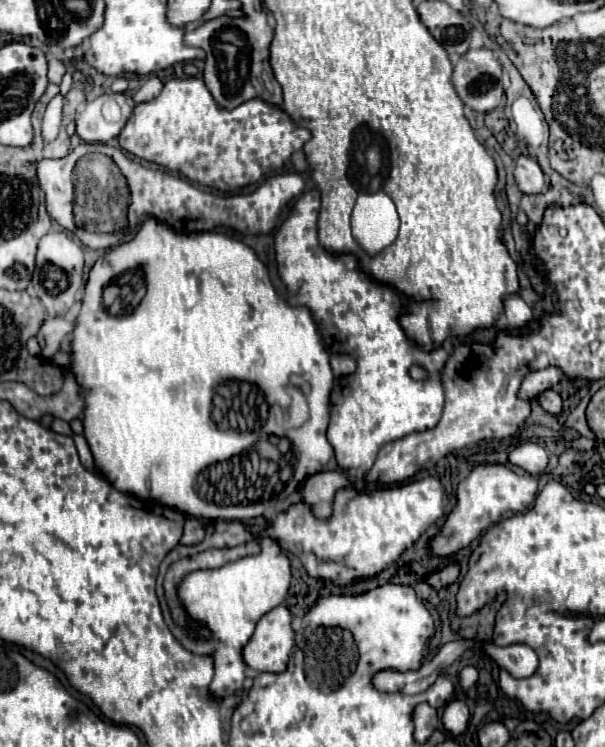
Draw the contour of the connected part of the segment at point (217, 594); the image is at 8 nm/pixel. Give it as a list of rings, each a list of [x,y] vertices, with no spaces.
[[[261,539],[259,555],[251,555],[235,563],[227,563],[219,569],[195,571],[183,579],[179,587],[179,599],[187,607],[189,617],[205,621],[205,625],[213,631],[213,639],[203,643],[189,643],[189,639],[179,639],[179,627],[171,619],[169,607],[163,599],[161,583],[163,583],[163,569],[157,575],[157,597],[163,609],[165,623],[171,629],[171,633],[187,651],[199,653],[199,655],[211,653],[215,657],[215,675],[209,685],[209,695],[217,699],[235,695],[239,689],[243,689],[243,681],[245,681],[243,647],[249,643],[259,617],[263,617],[273,607],[281,605],[287,597],[289,583],[291,583],[291,567],[286,553],[273,539]]]

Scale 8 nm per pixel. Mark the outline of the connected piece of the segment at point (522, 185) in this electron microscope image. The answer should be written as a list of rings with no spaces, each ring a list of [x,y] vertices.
[[[521,155],[515,161],[515,181],[523,193],[541,193],[545,187],[545,179],[539,163],[527,155]]]

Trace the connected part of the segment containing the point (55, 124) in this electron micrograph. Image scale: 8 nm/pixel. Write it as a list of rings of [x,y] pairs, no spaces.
[[[55,95],[49,105],[47,105],[47,111],[45,111],[45,117],[43,117],[43,125],[41,125],[41,135],[43,139],[49,143],[57,137],[59,133],[59,127],[61,127],[61,107],[63,107],[63,97],[61,95]]]

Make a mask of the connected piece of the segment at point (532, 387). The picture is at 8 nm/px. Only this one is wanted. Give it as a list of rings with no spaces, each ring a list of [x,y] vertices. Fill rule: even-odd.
[[[547,367],[541,371],[531,371],[523,377],[517,397],[519,399],[537,399],[549,387],[555,387],[565,379],[565,373],[559,367]]]

